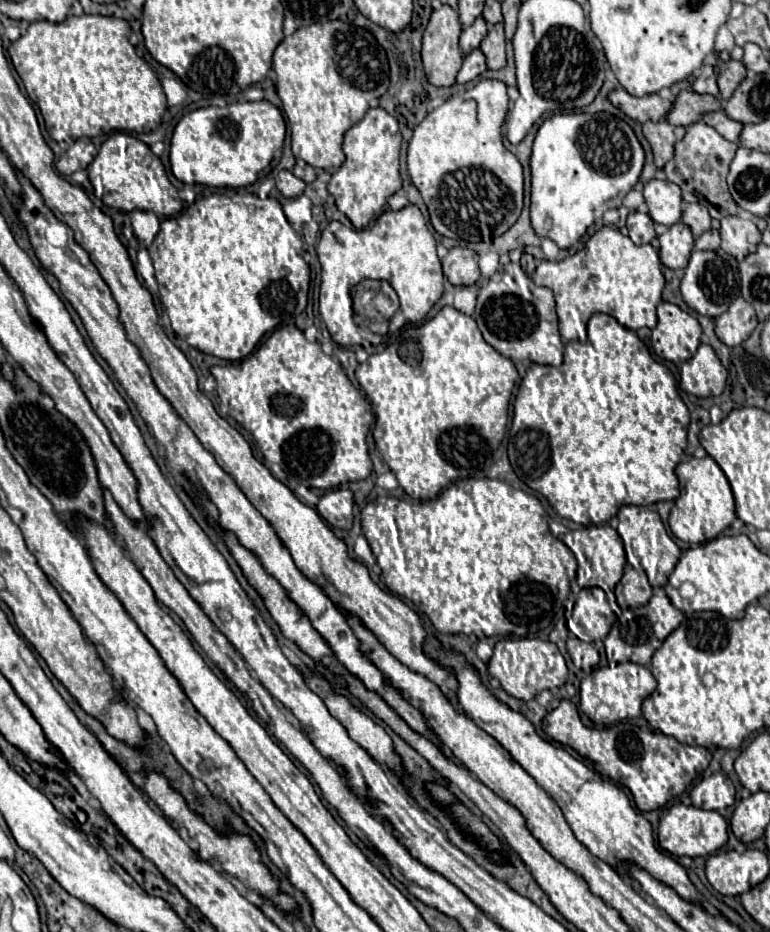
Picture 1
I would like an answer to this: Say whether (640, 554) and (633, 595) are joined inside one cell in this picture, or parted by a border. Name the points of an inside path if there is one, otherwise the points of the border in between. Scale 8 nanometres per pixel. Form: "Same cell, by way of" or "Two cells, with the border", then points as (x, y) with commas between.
Two cells, with the border (627, 564), (632, 565), (632, 567), (635, 567), (635, 569), (637, 570), (643, 570), (647, 575), (650, 585), (652, 585), (652, 587), (655, 590)

